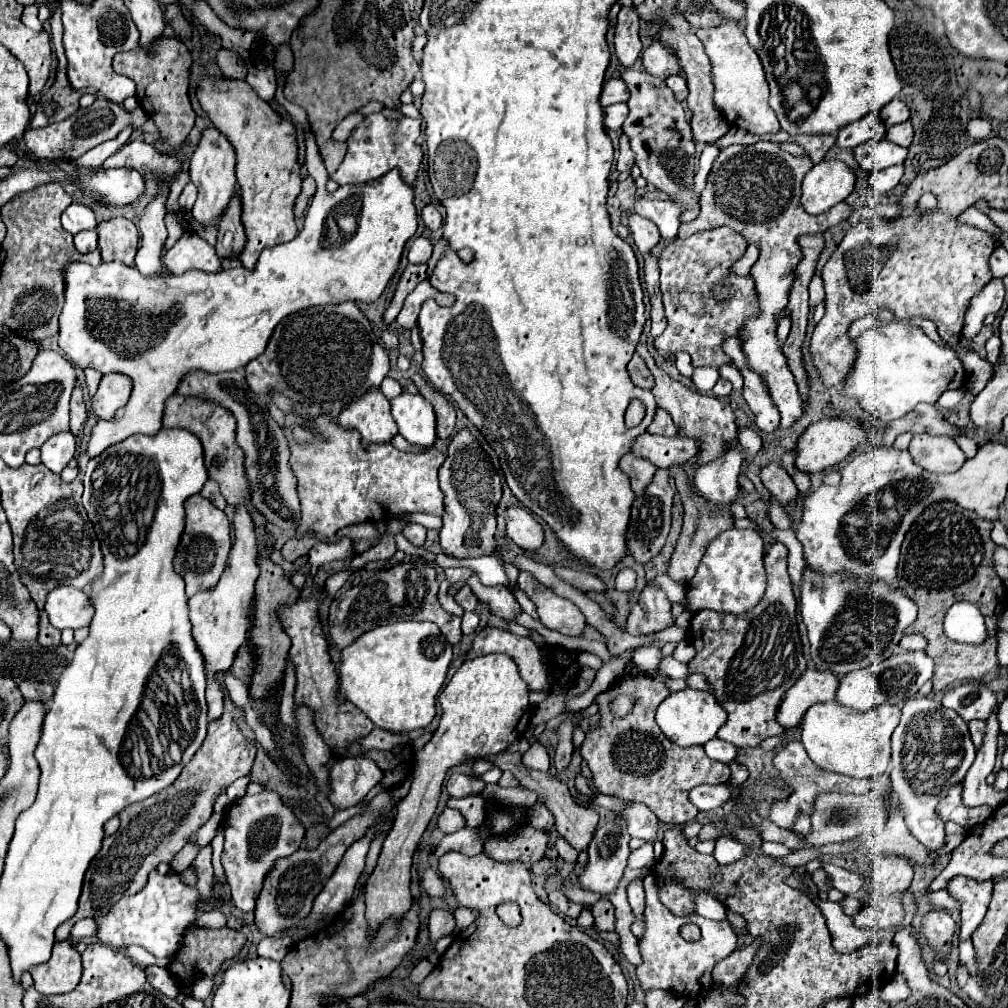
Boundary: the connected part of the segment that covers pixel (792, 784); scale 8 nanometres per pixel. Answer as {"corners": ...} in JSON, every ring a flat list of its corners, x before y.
{"corners":[[790,739,786,741,780,749,776,749,774,753,774,759,772,759,776,771,778,771,778,777,782,781,782,785,786,789,790,789,790,795,784,799,784,801,778,801,770,807,770,819,778,825,778,827,792,827,798,819,798,815,812,815,812,807,814,807,814,801,818,795,822,793,848,793,855,792,856,795,865,794,870,791,871,783,868,779,857,779,852,777,844,777,844,775,838,775,838,773,830,773,822,767,818,767,806,753,804,745,798,741,798,739]]}

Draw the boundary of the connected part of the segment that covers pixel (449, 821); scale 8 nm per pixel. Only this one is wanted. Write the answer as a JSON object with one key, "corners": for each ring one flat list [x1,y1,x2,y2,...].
{"corners":[[446,807,446,809,442,811,442,815,440,815,440,819,438,819,438,829,440,829,442,833,454,833,454,831,460,831,460,829,464,829,464,827,466,827,466,819,462,817,460,811,450,809,450,807]]}

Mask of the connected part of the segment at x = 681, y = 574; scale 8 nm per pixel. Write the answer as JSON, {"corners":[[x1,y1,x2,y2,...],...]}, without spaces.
{"corners":[[674,465,670,467,670,473,676,477,676,487,680,491,681,500,684,506,684,517,682,533,678,537,678,543,676,543,676,549,674,549,674,555,670,559,670,567,668,567,668,575,670,579,674,579,676,583,682,583,686,585,694,575,696,575,696,569,704,557,704,551,708,547,708,543,724,533,726,529,732,527,732,515,728,511,728,507,712,507,708,503,704,503,704,499,698,499,696,493,692,493,692,487,686,476,685,471,682,471,680,465]]}

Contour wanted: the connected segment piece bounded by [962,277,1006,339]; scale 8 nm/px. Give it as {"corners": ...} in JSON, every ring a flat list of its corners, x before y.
{"corners":[[990,279,988,285,982,287,980,295,972,297,972,303,968,303,966,307,966,315,964,315,964,329,962,329,962,337,964,339,972,339,978,335,978,331,982,329,982,321,986,315,996,313,1002,303,1004,303,1004,285,1002,279]]}

